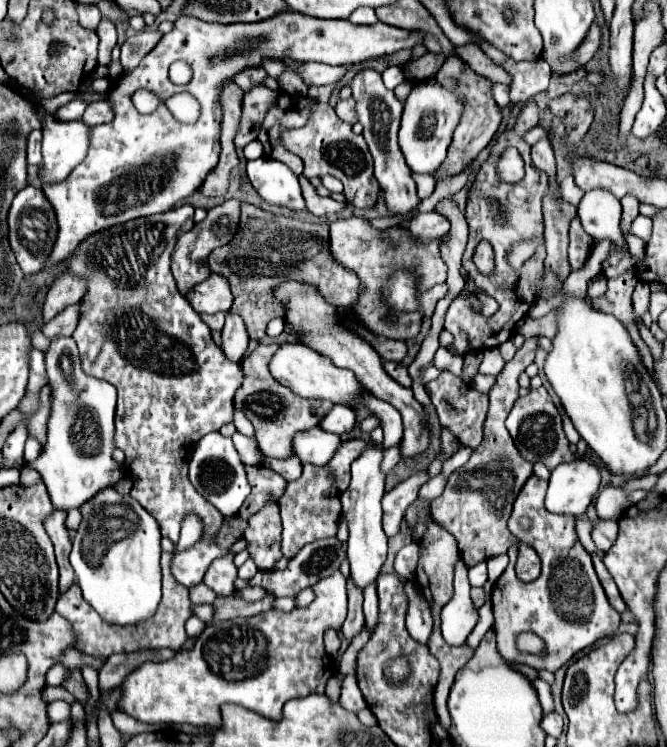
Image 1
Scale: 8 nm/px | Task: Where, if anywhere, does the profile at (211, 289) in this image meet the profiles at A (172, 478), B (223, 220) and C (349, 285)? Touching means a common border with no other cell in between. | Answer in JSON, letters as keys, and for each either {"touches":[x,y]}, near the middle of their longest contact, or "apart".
{"A":{"touches":[192,306]},"B":{"touches":[197,284]},"C":{"touches":[229,284]}}

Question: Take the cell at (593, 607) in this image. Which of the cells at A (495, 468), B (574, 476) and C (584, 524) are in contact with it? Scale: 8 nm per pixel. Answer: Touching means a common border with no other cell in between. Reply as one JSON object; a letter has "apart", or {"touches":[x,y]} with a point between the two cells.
{"A":{"touches":[511,513]},"B":{"touches":[549,510]},"C":{"touches":[579,539]}}

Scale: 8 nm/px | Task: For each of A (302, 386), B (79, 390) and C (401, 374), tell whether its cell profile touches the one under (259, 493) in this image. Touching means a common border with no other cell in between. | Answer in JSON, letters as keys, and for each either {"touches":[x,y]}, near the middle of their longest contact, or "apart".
{"A":"apart","B":"apart","C":"apart"}

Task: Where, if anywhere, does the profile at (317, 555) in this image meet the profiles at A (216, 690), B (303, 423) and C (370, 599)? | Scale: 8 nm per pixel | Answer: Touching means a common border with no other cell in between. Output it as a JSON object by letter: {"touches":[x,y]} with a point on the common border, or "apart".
{"A":{"touches":[325,577]},"B":"apart","C":"apart"}

